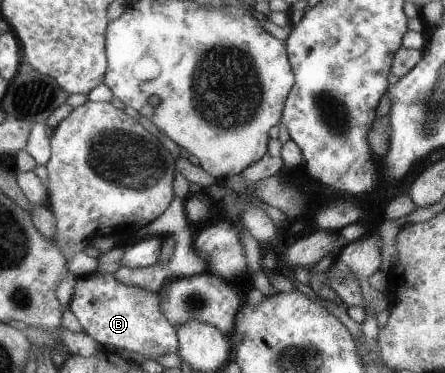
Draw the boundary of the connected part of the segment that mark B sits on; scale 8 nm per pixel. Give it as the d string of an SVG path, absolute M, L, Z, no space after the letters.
M93 272L78 279L69 309L78 315L84 331L94 337L102 349L124 349L149 356L177 354L180 348L178 328L163 311L161 299L157 292L119 281L115 274Z

